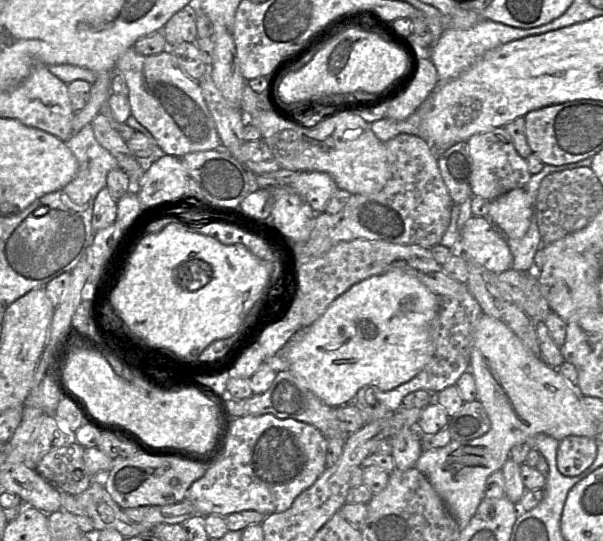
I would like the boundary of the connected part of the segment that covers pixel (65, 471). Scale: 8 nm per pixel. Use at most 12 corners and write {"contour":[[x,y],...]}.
{"contour":[[77,442],[48,452],[35,466],[73,496],[93,482]]}

